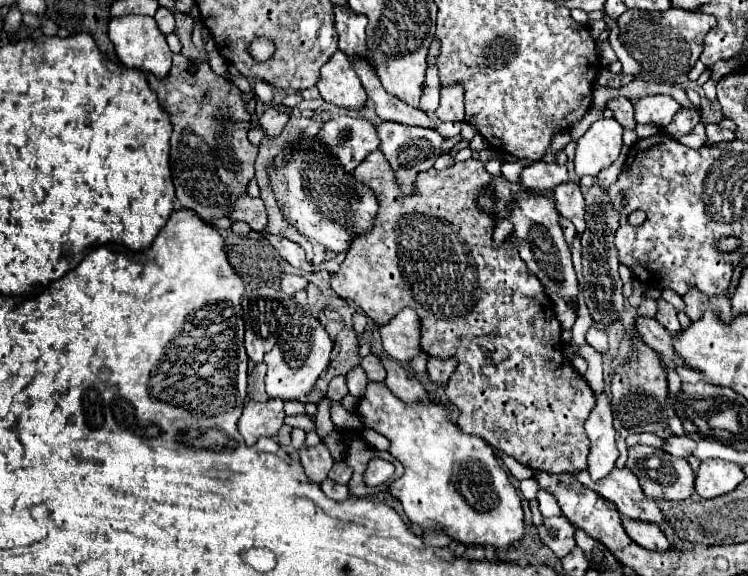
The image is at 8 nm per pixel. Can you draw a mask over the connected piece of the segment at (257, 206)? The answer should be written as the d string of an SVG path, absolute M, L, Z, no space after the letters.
M247 193L239 197L235 203L235 211L229 215L231 221L247 221L253 231L265 231L267 227L267 213L265 213L265 203L257 197L249 197Z

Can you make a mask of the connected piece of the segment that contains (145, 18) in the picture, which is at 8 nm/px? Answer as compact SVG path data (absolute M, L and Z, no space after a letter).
M121 15L109 19L109 39L115 45L119 61L127 67L139 67L141 71L155 73L159 79L171 69L171 49L165 41L165 35L159 31L157 21L149 15Z

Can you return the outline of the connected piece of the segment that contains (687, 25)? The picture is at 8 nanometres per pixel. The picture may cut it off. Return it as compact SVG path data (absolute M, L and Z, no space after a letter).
M677 7L667 11L639 11L627 9L623 13L623 45L629 55L641 65L647 81L681 85L689 81L689 71L701 55L703 37L707 29L715 27L715 17L703 13L691 13Z

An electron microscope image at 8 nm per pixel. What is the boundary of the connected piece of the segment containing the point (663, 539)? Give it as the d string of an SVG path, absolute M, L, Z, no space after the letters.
M623 519L623 527L627 531L627 535L641 545L647 551L659 551L665 553L667 549L671 549L671 543L667 539L667 535L659 529L659 525L651 525L645 521L631 521L631 519Z

